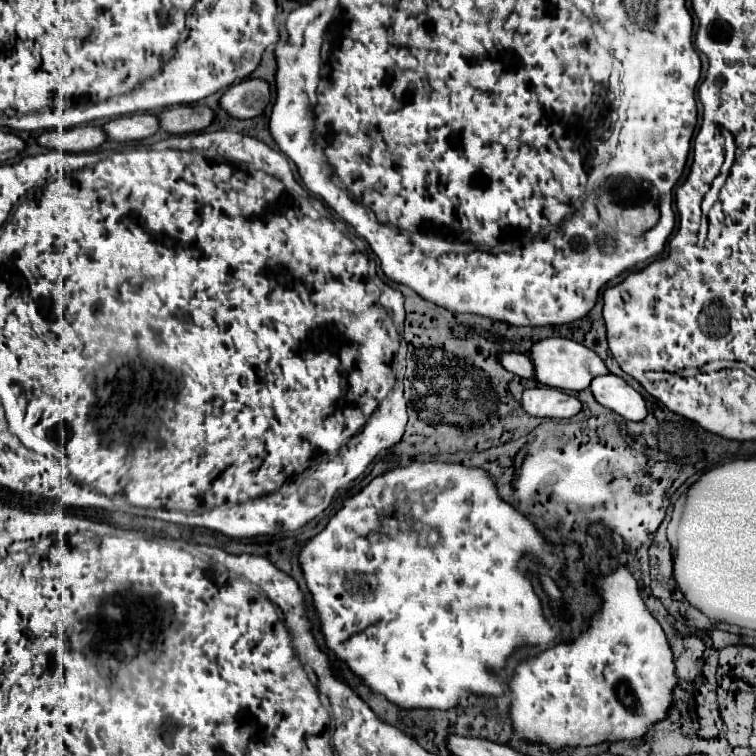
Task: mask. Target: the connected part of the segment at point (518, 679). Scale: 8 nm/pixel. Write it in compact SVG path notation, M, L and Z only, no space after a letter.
M618 566L610 576L604 576L600 580L596 580L596 586L602 594L602 600L604 600L604 606L602 606L602 612L594 616L592 624L598 624L596 628L590 626L586 632L582 632L578 638L572 638L570 641L561 640L548 648L546 652L542 652L540 656L528 660L528 662L522 662L516 670L516 676L512 678L510 682L510 688L512 688L512 694L514 694L514 700L512 700L512 706L510 706L510 718L512 718L512 726L514 726L514 732L518 736L524 736L526 740L532 740L532 742L546 742L550 744L552 748L558 748L558 746L594 746L594 744L600 744L600 742L606 742L606 740L634 740L634 738L642 738L646 734L646 728L652 726L654 722L662 720L672 704L672 688L676 684L676 676L674 676L674 662L672 662L672 652L670 652L670 646L666 642L666 636L664 636L664 630L660 628L660 624L656 622L654 616L650 616L650 612L646 610L640 594L638 594L638 584L636 580L632 578L632 574L628 572L628 568L624 566Z

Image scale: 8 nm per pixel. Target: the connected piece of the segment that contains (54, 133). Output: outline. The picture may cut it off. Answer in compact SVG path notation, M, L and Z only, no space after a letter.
M76 126L68 130L48 130L38 136L38 144L60 152L90 152L106 142L102 126Z

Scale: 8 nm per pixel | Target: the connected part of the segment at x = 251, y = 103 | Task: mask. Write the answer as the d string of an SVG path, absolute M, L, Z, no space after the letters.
M250 78L230 86L220 98L220 106L236 118L256 118L270 104L270 84L262 78Z

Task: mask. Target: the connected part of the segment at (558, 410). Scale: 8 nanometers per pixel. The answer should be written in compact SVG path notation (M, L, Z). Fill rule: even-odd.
M530 388L522 396L522 408L538 418L572 418L580 412L578 398L554 388Z

